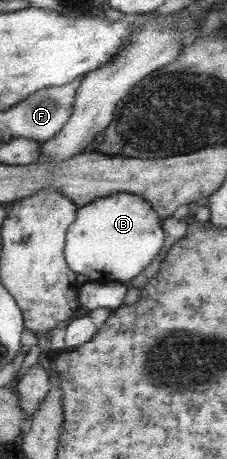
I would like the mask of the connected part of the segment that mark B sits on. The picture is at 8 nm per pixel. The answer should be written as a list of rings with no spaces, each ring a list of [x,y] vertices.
[[[108,195],[94,199],[91,204],[78,207],[75,220],[66,231],[66,243],[63,256],[66,258],[68,269],[80,275],[83,280],[98,284],[111,282],[126,283],[142,274],[144,268],[159,255],[163,247],[162,229],[160,229],[159,214],[152,210],[151,203],[136,195]]]

